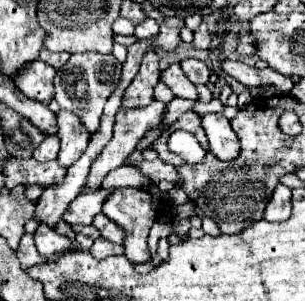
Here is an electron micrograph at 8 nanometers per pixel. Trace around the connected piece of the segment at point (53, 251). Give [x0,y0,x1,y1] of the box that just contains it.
[34,225,70,261]

